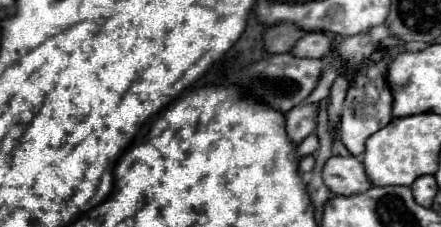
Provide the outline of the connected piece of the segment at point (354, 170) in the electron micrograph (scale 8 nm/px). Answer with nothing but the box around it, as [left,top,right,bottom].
[322,156,372,196]

